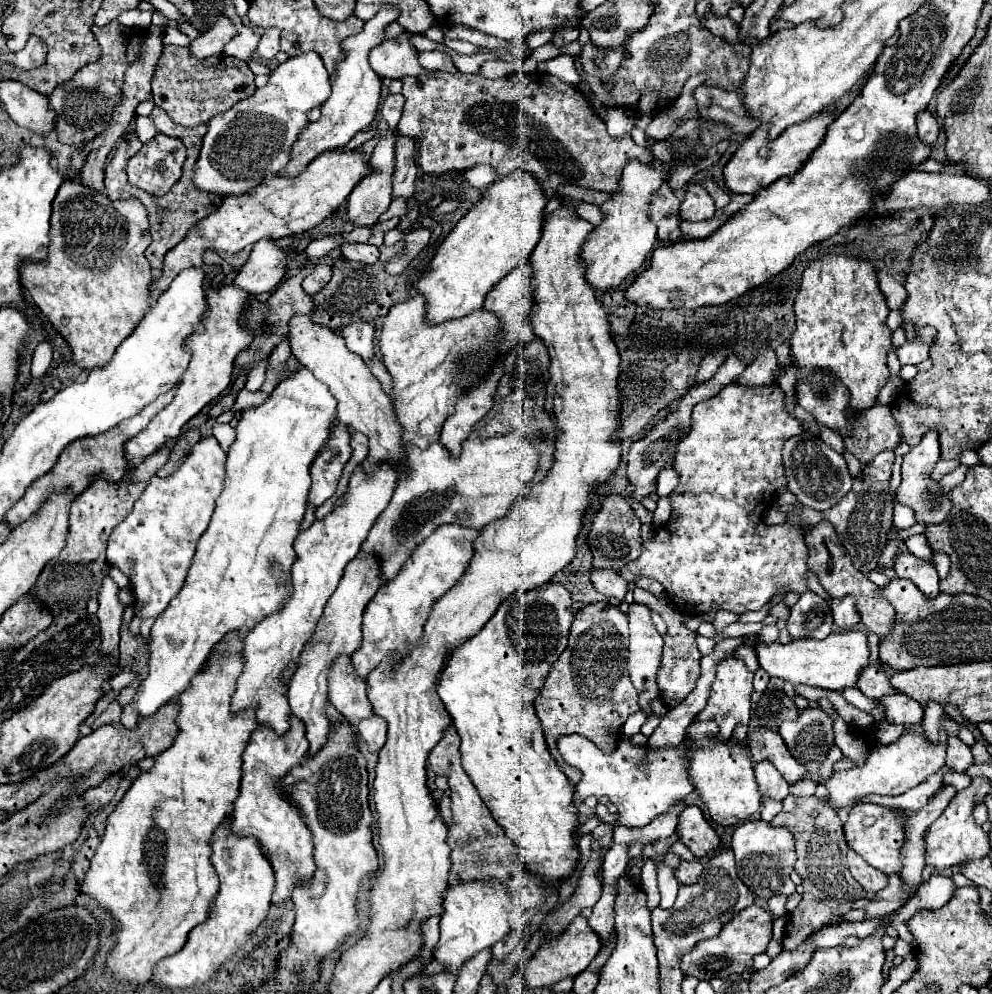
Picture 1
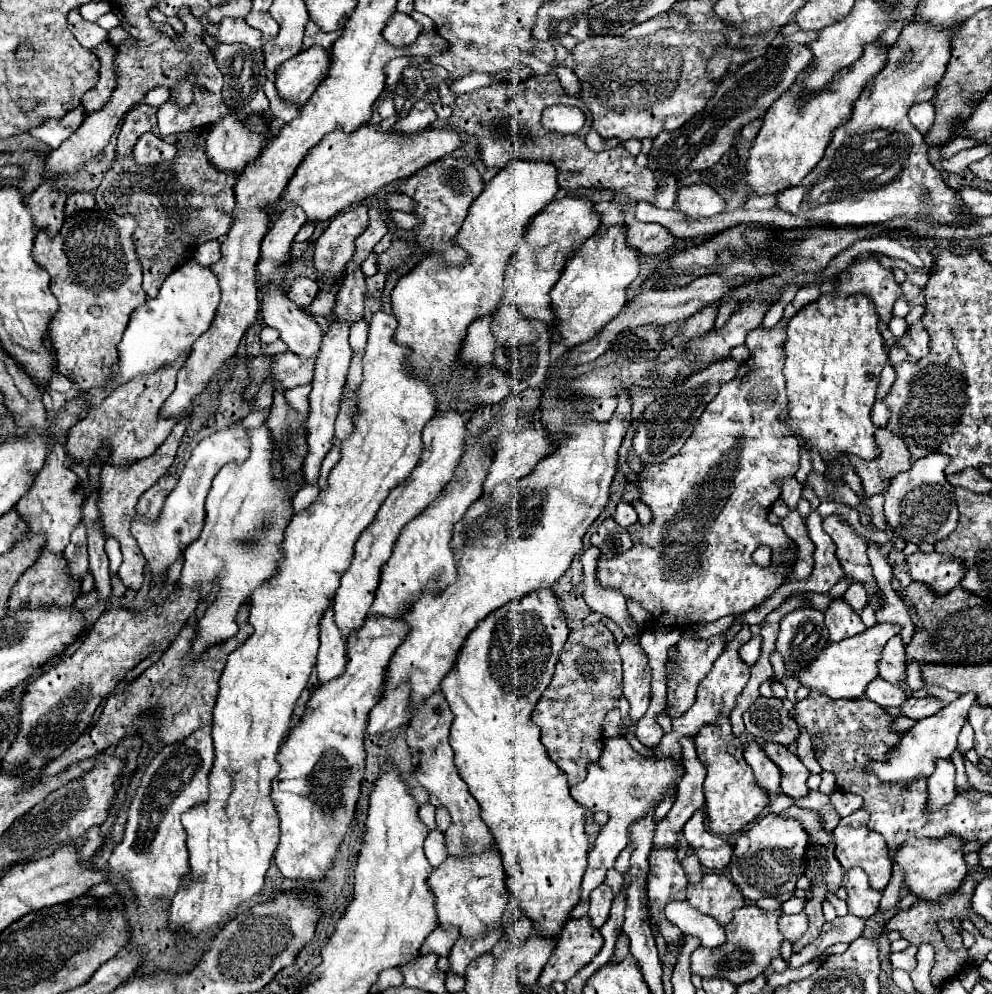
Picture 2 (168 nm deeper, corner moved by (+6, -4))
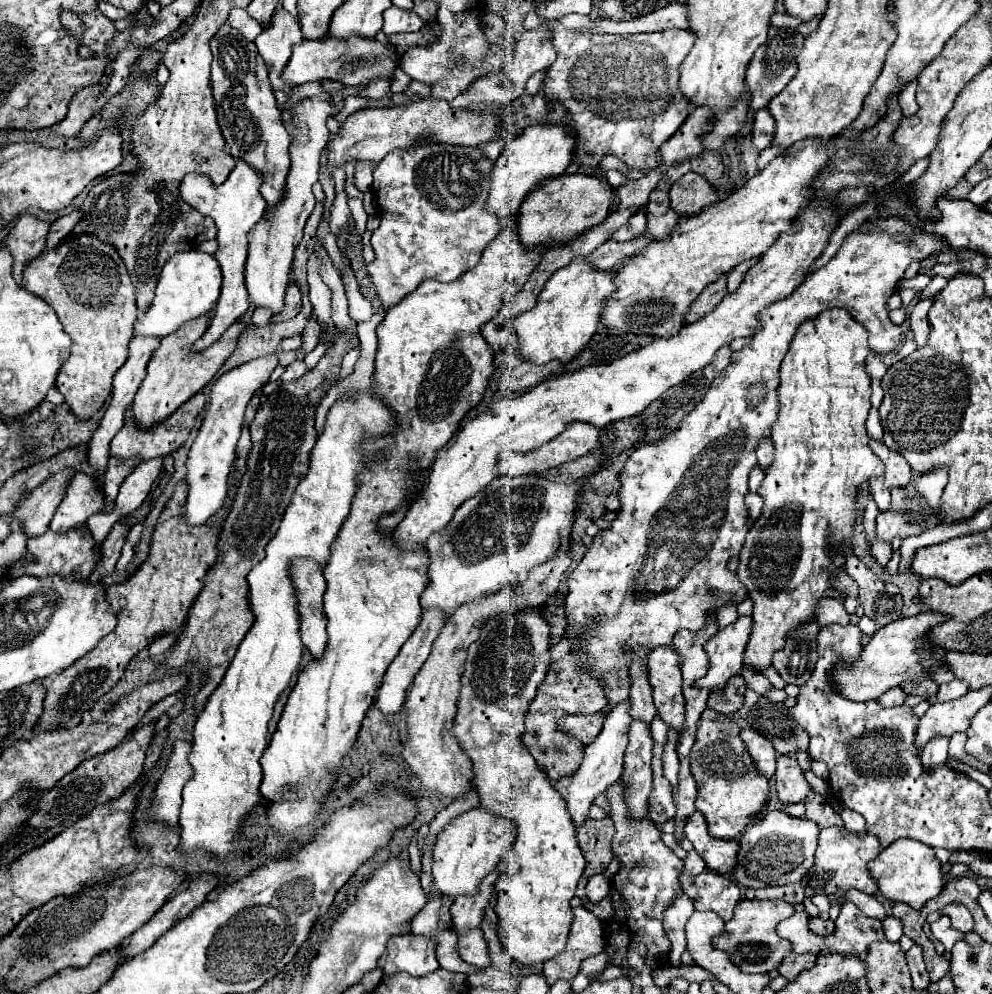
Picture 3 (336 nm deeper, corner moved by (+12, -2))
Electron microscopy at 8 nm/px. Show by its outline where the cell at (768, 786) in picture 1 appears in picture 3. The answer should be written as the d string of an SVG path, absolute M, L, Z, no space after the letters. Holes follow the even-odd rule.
M742 729L740 737L742 737L742 741L744 741L744 745L746 745L748 753L750 753L750 757L754 759L756 771L762 777L772 779L774 773L776 773L776 751L770 745L770 741L766 741L764 737L760 737L752 729Z

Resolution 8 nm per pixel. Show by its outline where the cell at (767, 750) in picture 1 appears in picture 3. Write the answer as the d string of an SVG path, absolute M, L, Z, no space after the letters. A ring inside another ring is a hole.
M778 755L778 769L774 775L776 791L782 803L798 803L804 801L810 785L804 779L804 771L800 769L794 755Z

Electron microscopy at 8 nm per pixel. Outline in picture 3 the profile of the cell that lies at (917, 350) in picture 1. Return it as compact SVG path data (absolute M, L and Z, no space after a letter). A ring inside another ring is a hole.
M932 297L930 299L924 299L924 301L918 301L910 313L910 331L914 333L914 343L916 347L924 347L926 341L928 341L928 333L930 333L930 325L928 325L928 319L926 319L926 313L932 305Z

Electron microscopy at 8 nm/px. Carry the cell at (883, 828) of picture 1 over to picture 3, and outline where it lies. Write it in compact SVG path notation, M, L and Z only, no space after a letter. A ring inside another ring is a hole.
M826 827L820 831L818 837L818 849L814 855L814 869L808 873L806 885L814 887L824 887L826 893L836 893L836 891L846 891L850 887L874 895L878 891L876 879L868 871L868 861L878 857L882 851L878 837L872 833L852 833L846 827Z

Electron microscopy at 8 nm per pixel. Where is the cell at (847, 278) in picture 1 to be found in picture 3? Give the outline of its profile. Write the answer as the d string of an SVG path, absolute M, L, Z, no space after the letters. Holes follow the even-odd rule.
M836 307L836 309L826 309L822 311L818 317L814 319L806 319L792 343L790 343L790 349L782 361L782 367L780 367L780 387L778 387L778 399L780 399L780 413L778 413L778 419L774 423L774 429L772 429L772 443L774 443L774 463L772 467L766 471L766 477L762 481L762 487L758 489L758 493L762 495L764 499L764 511L762 515L758 517L758 521L754 523L754 527L750 529L748 537L746 537L746 545L742 547L742 553L740 553L740 567L738 567L738 577L742 577L742 583L746 585L746 589L750 589L750 599L754 601L754 613L752 613L752 619L754 619L754 625L752 625L752 633L750 633L750 641L746 645L746 651L744 651L744 663L754 667L754 669L764 669L772 663L772 653L782 649L784 645L784 639L788 635L788 631L794 627L794 625L800 625L808 619L814 617L814 609L816 609L816 603L820 597L838 597L842 599L842 595L834 589L830 589L830 575L834 573L834 569L842 567L842 557L838 557L838 553L834 553L834 549L842 543L848 543L848 537L852 535L852 525L854 525L854 519L856 519L856 505L854 505L854 499L856 499L856 489L860 483L868 481L868 477L872 475L882 475L884 473L884 463L880 461L880 457L868 447L868 431L866 431L866 417L868 417L868 411L870 411L870 375L866 373L866 355L870 353L870 347L868 347L868 331L864 329L864 325L860 325L844 307Z

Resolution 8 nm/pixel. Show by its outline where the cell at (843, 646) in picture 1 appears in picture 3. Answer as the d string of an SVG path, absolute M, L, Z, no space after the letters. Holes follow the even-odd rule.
M918 613L916 617L896 619L884 627L880 627L870 637L870 641L862 647L860 661L838 661L832 667L832 673L830 673L832 687L842 697L848 697L852 701L872 701L872 699L880 697L886 689L896 687L906 679L926 679L928 669L920 663L920 659L916 655L916 647L922 645L924 649L932 649L926 643L926 633L930 631L930 627L934 627L942 619L946 619L946 617L936 615L936 613Z

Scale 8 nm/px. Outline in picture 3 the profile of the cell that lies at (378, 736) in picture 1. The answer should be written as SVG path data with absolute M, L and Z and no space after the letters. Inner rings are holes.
M424 613L424 615L422 615L420 625L414 629L414 633L410 635L410 639L402 645L400 653L396 655L396 659L390 663L390 667L388 667L388 671L386 671L386 675L384 675L384 681L382 681L382 685L380 685L378 693L376 693L374 707L376 707L382 715L392 717L392 715L396 715L396 713L402 709L406 689L408 689L408 685L412 683L414 673L416 673L416 671L422 667L422 663L428 659L430 647L432 647L432 643L434 643L434 639L436 639L436 635L440 633L442 627L444 627L444 621L442 621L442 617L438 617L438 613Z

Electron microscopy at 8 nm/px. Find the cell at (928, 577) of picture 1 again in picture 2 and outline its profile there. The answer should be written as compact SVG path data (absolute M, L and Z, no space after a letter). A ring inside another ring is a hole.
M914 553L906 559L908 573L914 581L926 583L934 593L944 595L964 579L962 559L940 553Z

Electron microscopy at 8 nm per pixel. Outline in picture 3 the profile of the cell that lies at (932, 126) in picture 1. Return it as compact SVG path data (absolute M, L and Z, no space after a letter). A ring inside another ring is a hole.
M910 81L906 85L906 89L902 89L898 101L900 101L900 107L902 107L904 117L912 117L920 109L918 103L916 103L916 85L914 85L914 81Z

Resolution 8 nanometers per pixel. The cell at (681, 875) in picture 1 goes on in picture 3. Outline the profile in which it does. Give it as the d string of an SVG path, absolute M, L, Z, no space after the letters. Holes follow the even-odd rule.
M690 851L688 857L684 859L684 863L686 863L686 865L684 865L684 867L686 867L684 871L686 871L688 875L698 875L698 873L702 873L702 871L706 869L706 863L702 861L702 857L700 857L696 851Z

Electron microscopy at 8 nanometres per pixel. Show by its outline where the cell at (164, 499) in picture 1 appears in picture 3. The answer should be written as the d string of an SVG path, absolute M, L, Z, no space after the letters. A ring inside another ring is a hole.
M276 355L260 357L224 373L214 381L212 393L210 393L210 405L204 413L200 433L190 447L188 461L186 461L188 495L186 495L184 509L186 509L186 521L190 527L204 525L224 505L226 489L228 489L226 477L236 459L236 443L240 439L242 425L244 425L244 409L254 397L256 389L268 383L268 377L276 365L278 365Z

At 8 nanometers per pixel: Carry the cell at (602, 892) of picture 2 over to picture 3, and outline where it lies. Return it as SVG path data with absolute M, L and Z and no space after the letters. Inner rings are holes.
M602 873L590 877L590 881L586 885L586 897L590 903L594 903L594 905L600 903L608 893L610 893L610 883L604 879Z

